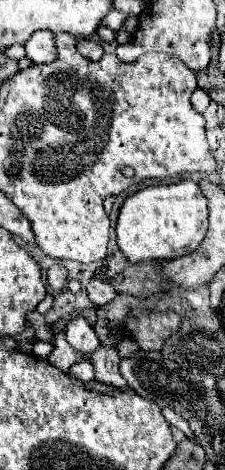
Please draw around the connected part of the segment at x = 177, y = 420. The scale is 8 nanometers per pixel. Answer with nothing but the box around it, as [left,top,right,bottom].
[163,407,195,441]

